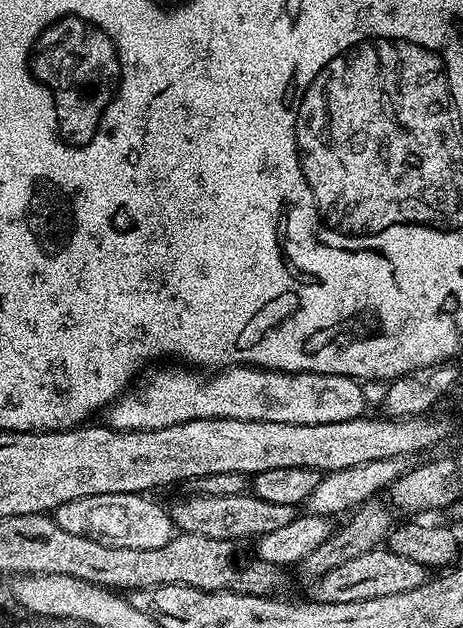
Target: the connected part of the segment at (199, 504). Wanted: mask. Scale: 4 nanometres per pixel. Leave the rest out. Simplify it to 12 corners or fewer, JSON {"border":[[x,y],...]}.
{"border":[[192,494],[170,515],[183,532],[259,538],[287,526],[297,506],[251,494]]}

